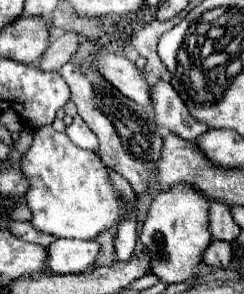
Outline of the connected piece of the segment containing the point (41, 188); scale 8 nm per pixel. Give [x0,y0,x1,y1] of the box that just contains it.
[20,126,126,238]

